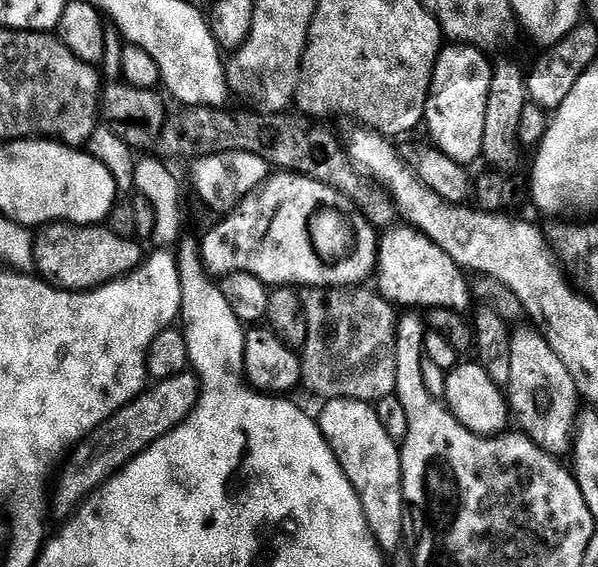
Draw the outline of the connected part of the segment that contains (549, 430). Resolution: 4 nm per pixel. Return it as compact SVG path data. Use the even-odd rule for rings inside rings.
M522 327L511 332L511 379L506 386L509 408L515 420L517 417L523 434L545 451L562 457L567 450L571 450L574 443L580 415L580 394L566 365L563 365L561 358L554 353L547 338L539 330L536 331Z

